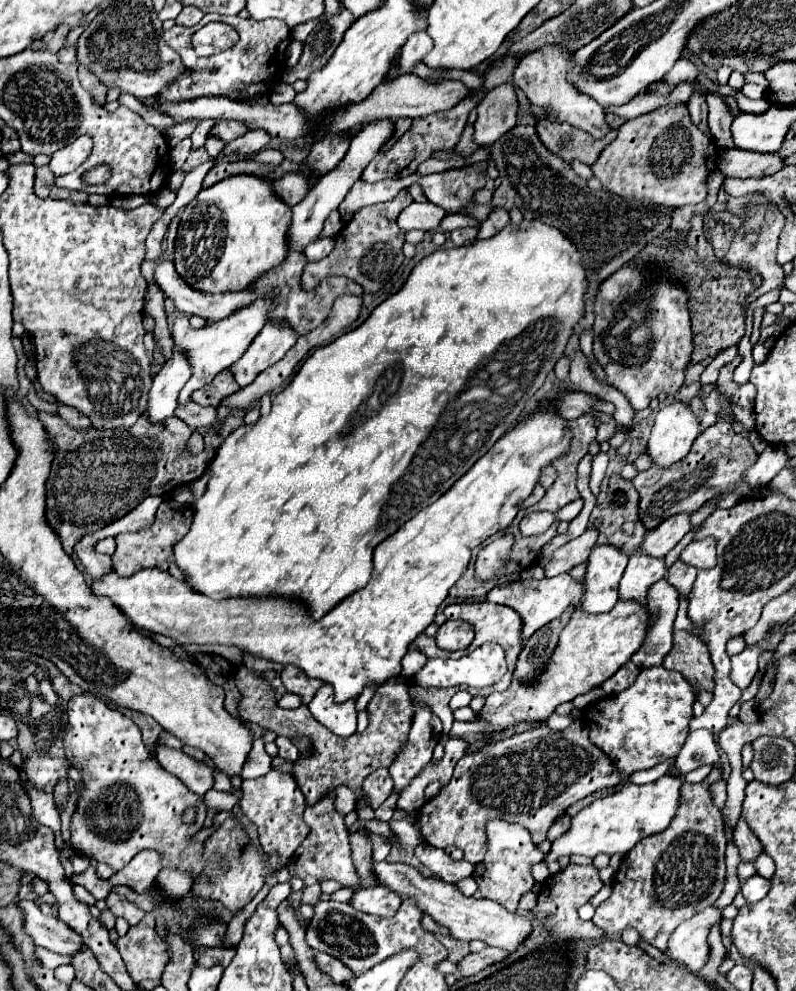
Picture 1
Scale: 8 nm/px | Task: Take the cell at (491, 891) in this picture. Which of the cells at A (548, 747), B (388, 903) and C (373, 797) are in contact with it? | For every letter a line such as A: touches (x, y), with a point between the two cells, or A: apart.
A: touches (510, 823)
B: apart
C: apart

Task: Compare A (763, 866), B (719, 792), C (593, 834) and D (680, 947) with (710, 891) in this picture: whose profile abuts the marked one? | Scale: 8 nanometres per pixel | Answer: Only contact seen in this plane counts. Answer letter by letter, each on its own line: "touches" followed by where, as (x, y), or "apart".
A: apart
B: touches (713, 798)
C: touches (667, 827)
D: touches (685, 921)

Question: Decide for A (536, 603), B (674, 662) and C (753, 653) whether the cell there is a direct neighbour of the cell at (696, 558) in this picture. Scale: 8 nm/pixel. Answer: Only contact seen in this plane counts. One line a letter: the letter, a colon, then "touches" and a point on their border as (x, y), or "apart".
A: apart
B: apart
C: apart

